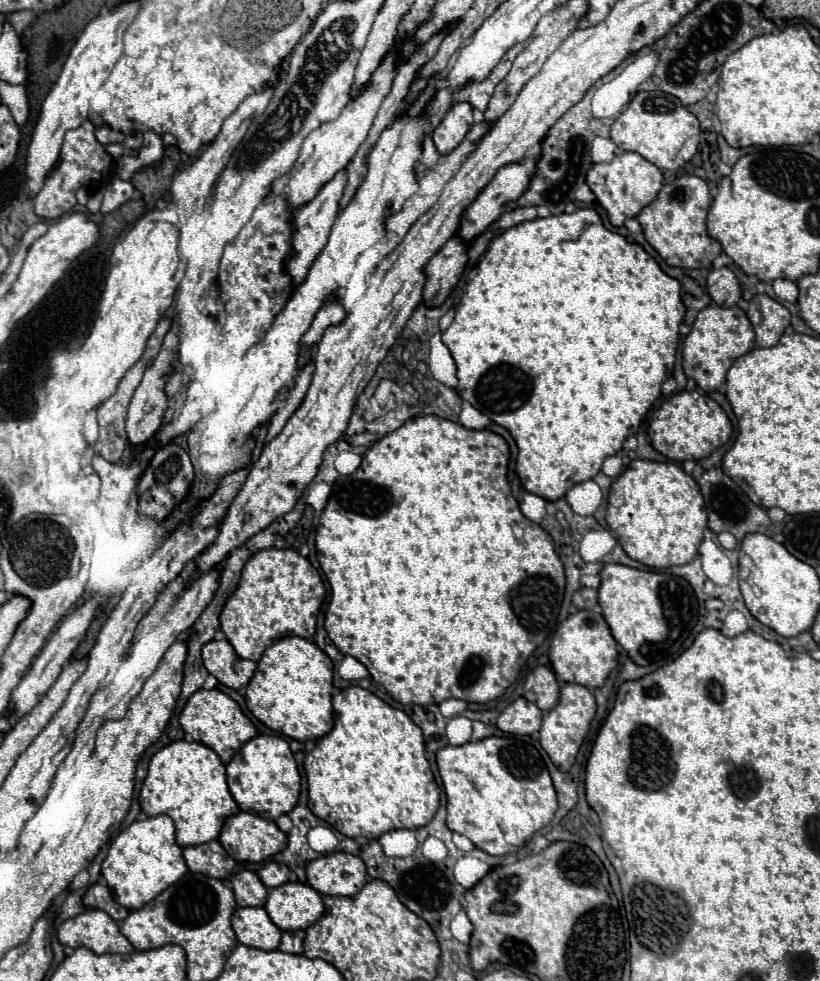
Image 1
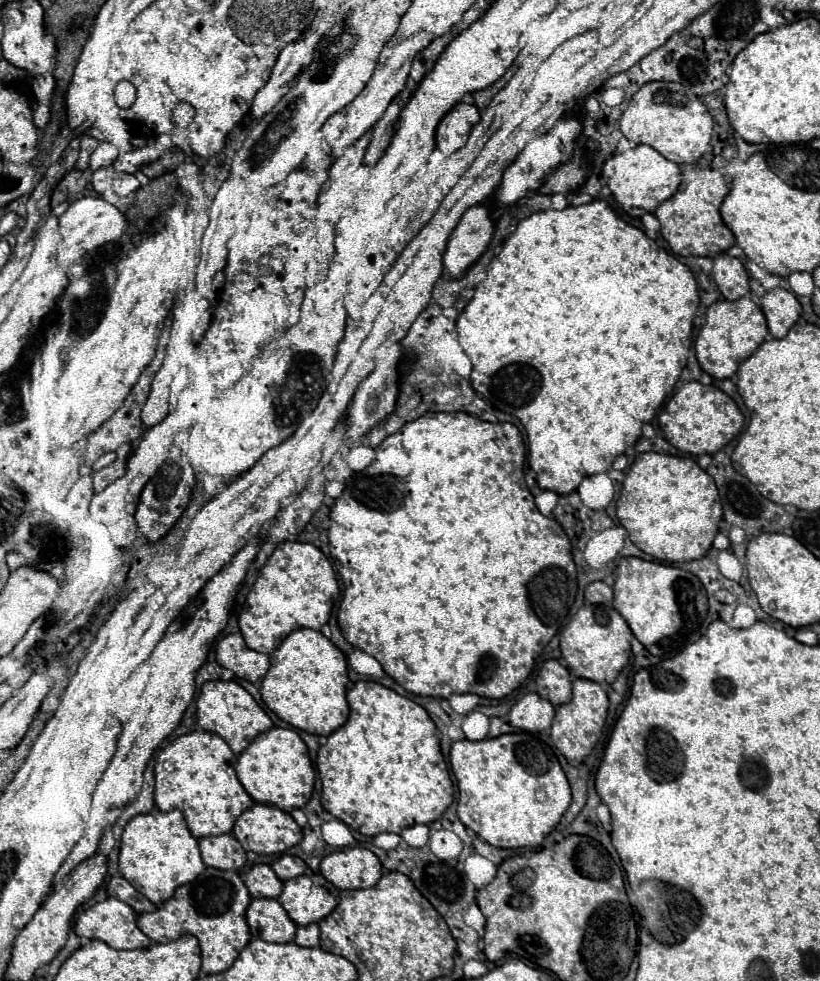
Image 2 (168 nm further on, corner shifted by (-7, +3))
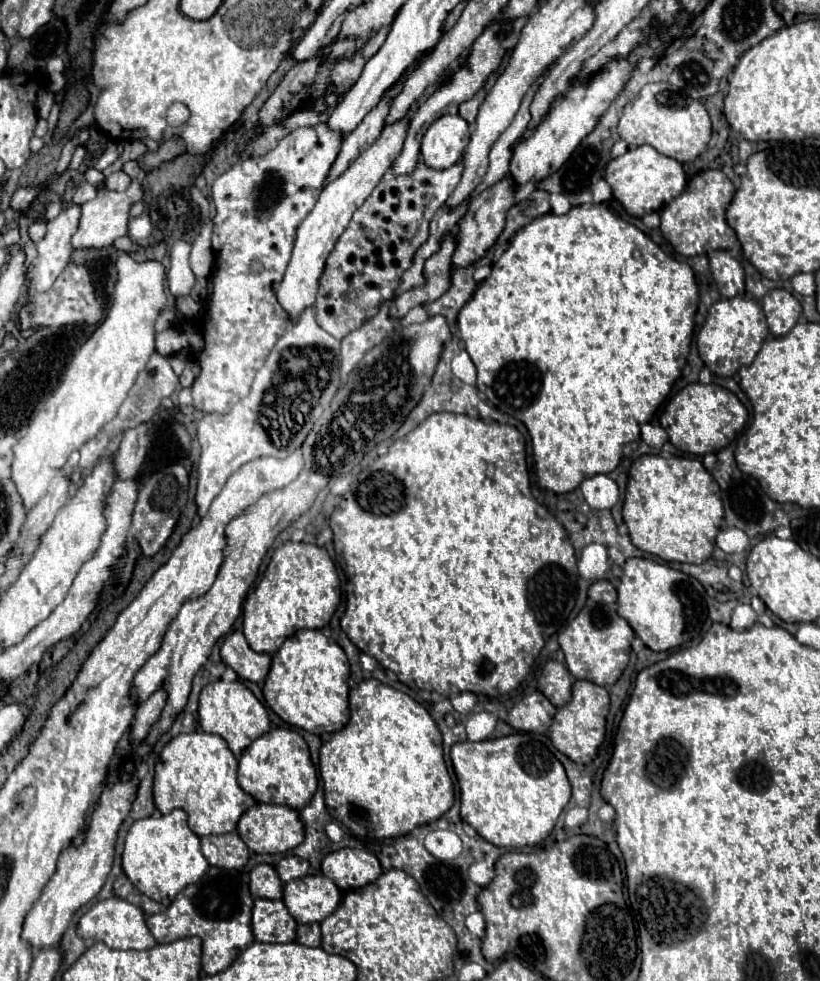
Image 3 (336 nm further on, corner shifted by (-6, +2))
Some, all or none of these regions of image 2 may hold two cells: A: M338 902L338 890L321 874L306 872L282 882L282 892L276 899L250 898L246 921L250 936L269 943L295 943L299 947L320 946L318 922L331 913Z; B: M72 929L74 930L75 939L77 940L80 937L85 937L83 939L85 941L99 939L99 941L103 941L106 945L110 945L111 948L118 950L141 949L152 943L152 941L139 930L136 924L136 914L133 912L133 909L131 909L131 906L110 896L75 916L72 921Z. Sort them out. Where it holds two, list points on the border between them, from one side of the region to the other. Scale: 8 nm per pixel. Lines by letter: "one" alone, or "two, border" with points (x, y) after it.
A: two, border (276, 898), (285, 909), (286, 914), (297, 924), (302, 925), (310, 922), (317, 924)
B: one

